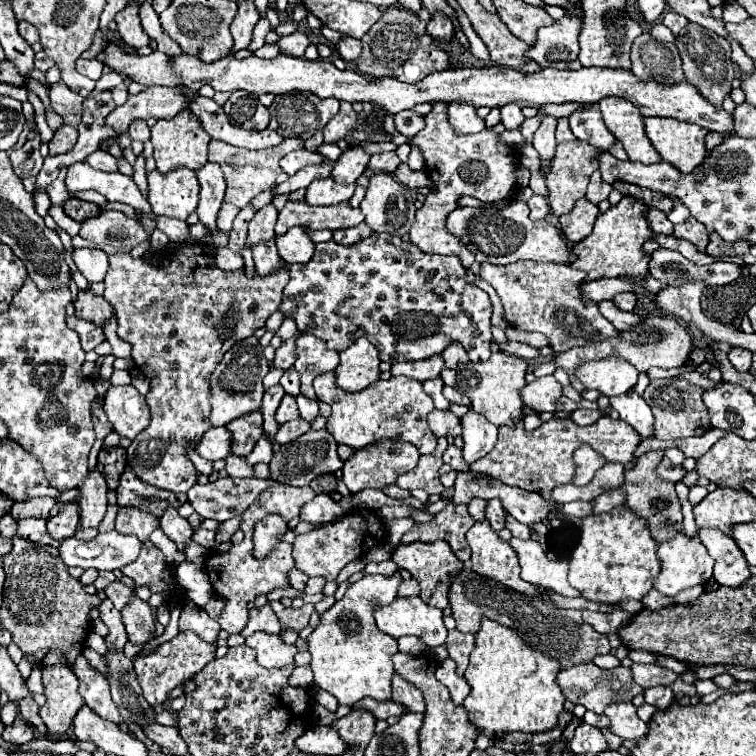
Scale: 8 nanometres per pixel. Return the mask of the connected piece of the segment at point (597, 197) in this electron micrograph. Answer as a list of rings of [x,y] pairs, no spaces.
[[[596,171],[592,177],[590,177],[590,185],[588,185],[588,193],[586,193],[586,199],[590,203],[600,203],[604,199],[608,199],[612,191],[612,185],[604,183],[602,177],[600,177],[600,171]]]

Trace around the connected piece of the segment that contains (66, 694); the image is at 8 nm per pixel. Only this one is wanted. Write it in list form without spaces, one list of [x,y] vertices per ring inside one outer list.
[[[66,665],[42,667],[42,683],[46,687],[46,705],[40,707],[40,719],[50,735],[64,735],[72,727],[72,719],[84,705],[78,693],[78,679]]]

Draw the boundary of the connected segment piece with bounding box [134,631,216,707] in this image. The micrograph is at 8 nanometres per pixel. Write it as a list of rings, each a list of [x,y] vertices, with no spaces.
[[[186,631],[186,633],[178,633],[178,637],[174,637],[172,641],[160,645],[152,655],[138,657],[134,661],[134,671],[136,671],[136,679],[140,681],[144,699],[152,707],[166,703],[170,697],[170,691],[180,683],[188,681],[196,671],[200,671],[208,661],[212,661],[214,655],[216,655],[216,643],[208,645],[198,635]]]

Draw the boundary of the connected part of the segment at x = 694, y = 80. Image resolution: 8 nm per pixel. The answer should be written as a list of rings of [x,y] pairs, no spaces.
[[[688,23],[676,37],[676,47],[682,57],[686,81],[692,83],[700,91],[700,95],[704,95],[704,99],[708,99],[716,109],[722,109],[722,101],[732,91],[732,81],[736,77],[736,65],[730,59],[728,39],[700,27],[698,23]]]

